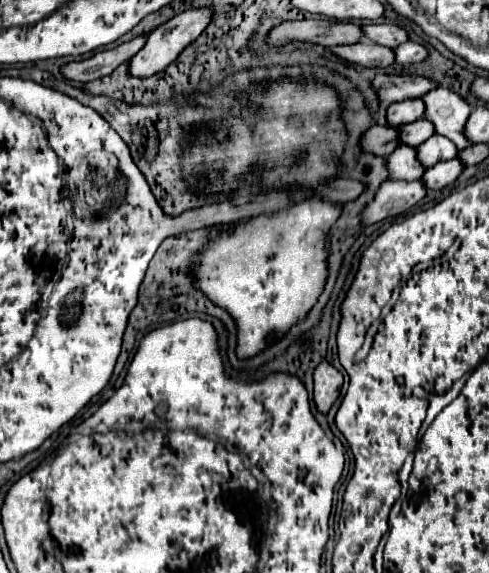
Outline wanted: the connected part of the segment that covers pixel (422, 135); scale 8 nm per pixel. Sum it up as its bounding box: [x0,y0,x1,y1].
[399,117,433,147]

